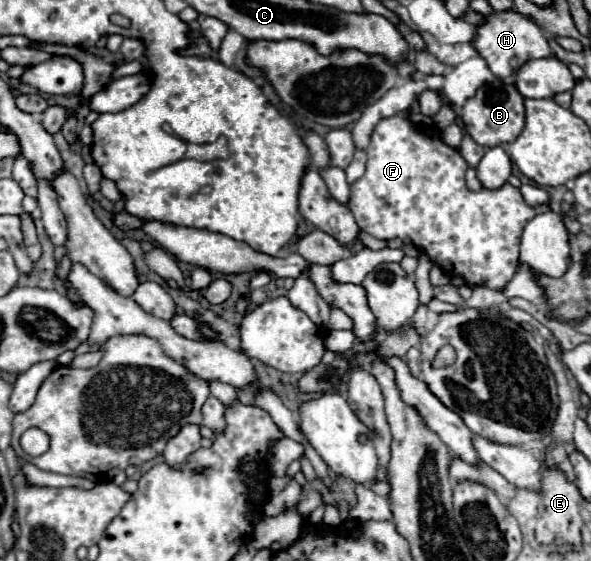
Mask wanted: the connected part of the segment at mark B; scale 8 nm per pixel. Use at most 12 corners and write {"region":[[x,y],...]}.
{"region":[[483,85],[459,111],[481,147],[511,143],[525,125],[523,95]]}

